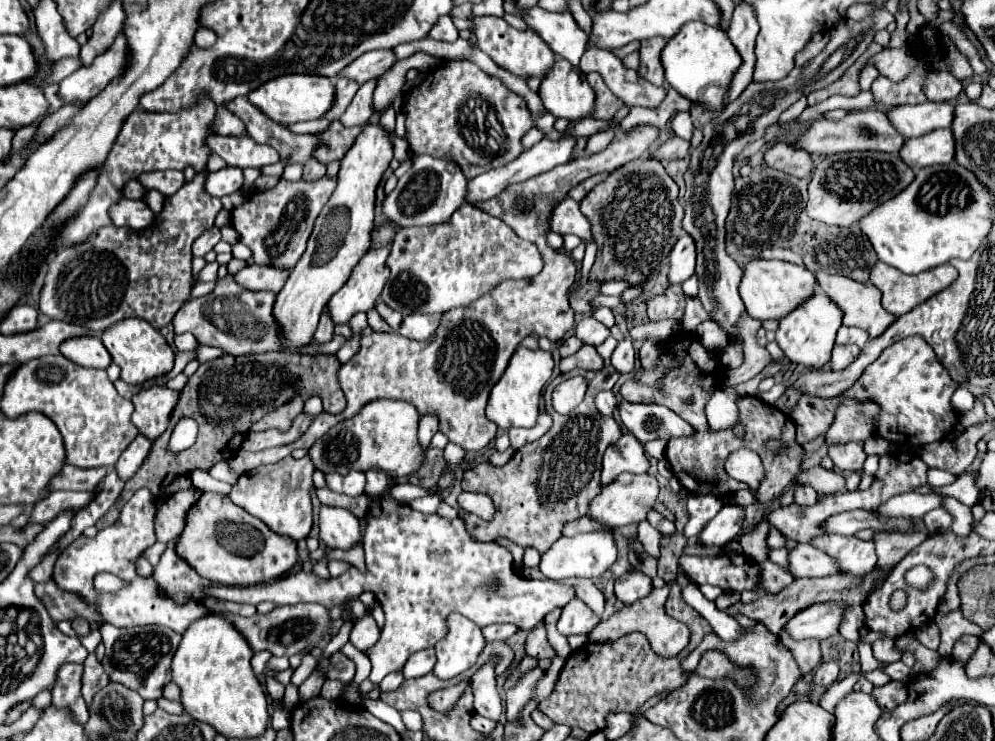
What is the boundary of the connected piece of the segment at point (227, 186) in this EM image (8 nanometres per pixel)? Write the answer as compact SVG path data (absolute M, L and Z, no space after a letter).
M225 167L219 171L207 173L205 191L211 197L225 197L239 191L243 185L243 171L239 167Z

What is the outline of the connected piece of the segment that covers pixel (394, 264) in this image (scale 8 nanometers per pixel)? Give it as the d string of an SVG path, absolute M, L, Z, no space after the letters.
M465 203L447 223L403 229L391 245L387 267L391 273L381 301L403 315L411 315L467 307L455 303L457 289L467 291L475 301L501 283L501 279L537 275L543 269L543 259L535 243L517 237L499 217Z

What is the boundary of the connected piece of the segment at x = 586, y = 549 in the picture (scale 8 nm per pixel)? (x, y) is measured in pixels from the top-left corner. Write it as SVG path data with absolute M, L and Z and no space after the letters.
M583 533L577 537L557 539L545 551L545 555L541 555L539 571L551 581L561 581L567 577L593 579L593 577L601 577L615 563L615 559L617 559L617 547L615 547L613 535L609 535L609 533Z

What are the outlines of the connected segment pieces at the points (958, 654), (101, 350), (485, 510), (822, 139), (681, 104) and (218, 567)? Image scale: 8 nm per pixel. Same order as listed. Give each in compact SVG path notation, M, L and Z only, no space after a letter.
M961 637L953 649L953 655L957 661L961 661L963 665L967 665L967 661L971 659L971 655L975 653L979 645L979 639L977 637Z
M73 337L61 343L61 353L73 361L81 363L83 367L95 367L95 369L105 369L111 363L111 355L101 343L99 337Z
M463 491L459 495L459 505L473 515L481 515L481 519L493 519L495 517L495 505L493 499L481 493L467 493Z
M871 107L863 111L851 111L841 121L829 121L829 119L815 119L807 133L793 143L793 147L801 147L809 151L811 155L833 155L839 151L885 151L885 153L897 153L905 143L905 137L897 133L897 129L887 119L887 113Z
M669 89L667 97L657 107L633 107L631 113L619 123L619 127L623 131L631 131L639 125L653 125L657 129L663 129L677 111L687 111L689 107L691 107L691 103L685 97L681 97L681 95L677 95L677 91Z
M205 493L189 511L177 553L203 577L219 585L259 585L277 581L299 559L291 537L271 531L261 519L241 511L227 495Z

